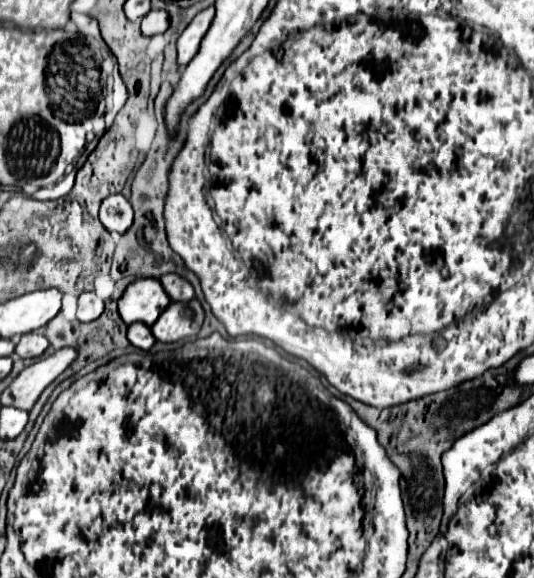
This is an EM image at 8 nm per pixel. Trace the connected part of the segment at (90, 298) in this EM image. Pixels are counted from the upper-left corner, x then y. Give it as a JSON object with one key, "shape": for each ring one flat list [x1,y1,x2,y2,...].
{"shape":[[83,292,79,296,77,320,91,322,91,320,97,320,101,314,103,314,103,300,95,292]]}

